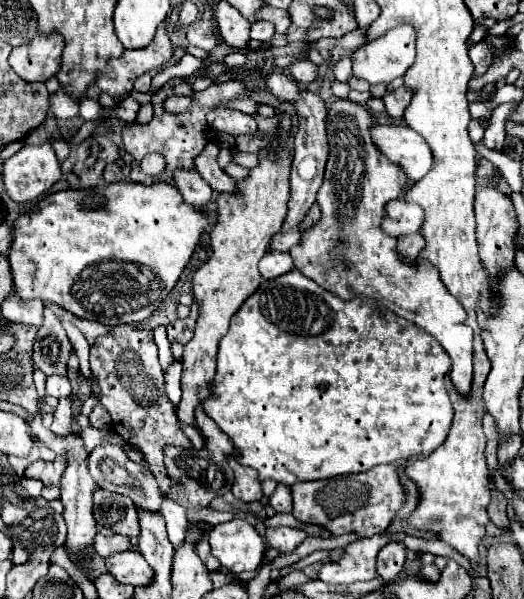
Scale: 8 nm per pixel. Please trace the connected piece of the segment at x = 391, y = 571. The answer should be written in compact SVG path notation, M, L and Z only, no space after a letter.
M401 543L385 545L377 555L377 575L385 581L393 581L407 559L407 549Z

